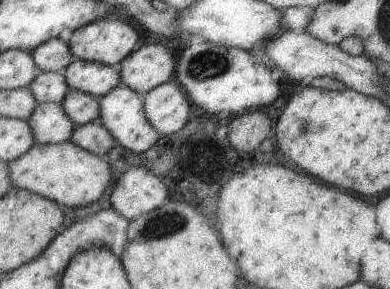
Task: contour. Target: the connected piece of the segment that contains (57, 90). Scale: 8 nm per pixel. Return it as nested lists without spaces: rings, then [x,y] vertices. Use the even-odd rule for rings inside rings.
[[[41,72],[33,78],[29,90],[33,92],[33,98],[37,98],[37,104],[61,104],[69,94],[63,72]]]

